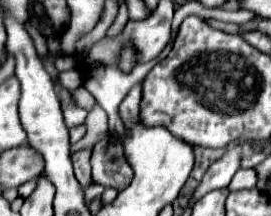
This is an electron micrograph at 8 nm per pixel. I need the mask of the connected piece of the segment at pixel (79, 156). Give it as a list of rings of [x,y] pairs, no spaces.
[[[89,149],[77,151],[71,158],[75,177],[79,179],[79,183],[81,183],[83,187],[89,187],[89,185],[91,185],[91,151],[89,151]]]

